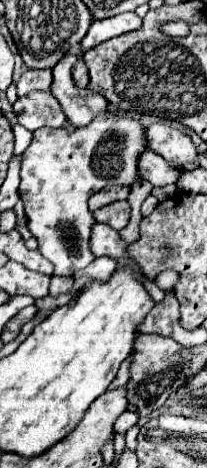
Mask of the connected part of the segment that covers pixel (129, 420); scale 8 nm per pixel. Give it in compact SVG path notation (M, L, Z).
M126 410L114 423L114 429L118 433L125 434L133 425L138 422L137 413Z

